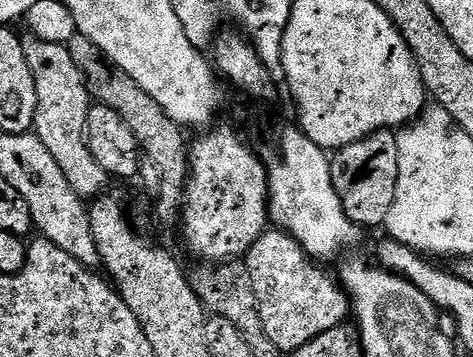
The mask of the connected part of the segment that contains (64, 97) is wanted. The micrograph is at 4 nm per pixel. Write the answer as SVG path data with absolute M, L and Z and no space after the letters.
M28 36L23 39L26 64L34 76L36 89L36 125L34 133L46 144L50 156L58 163L58 168L70 180L70 188L85 200L95 200L105 193L110 183L110 175L94 160L88 147L88 111L90 99L88 89L82 80L82 72L74 65L65 44L50 44L46 40Z

